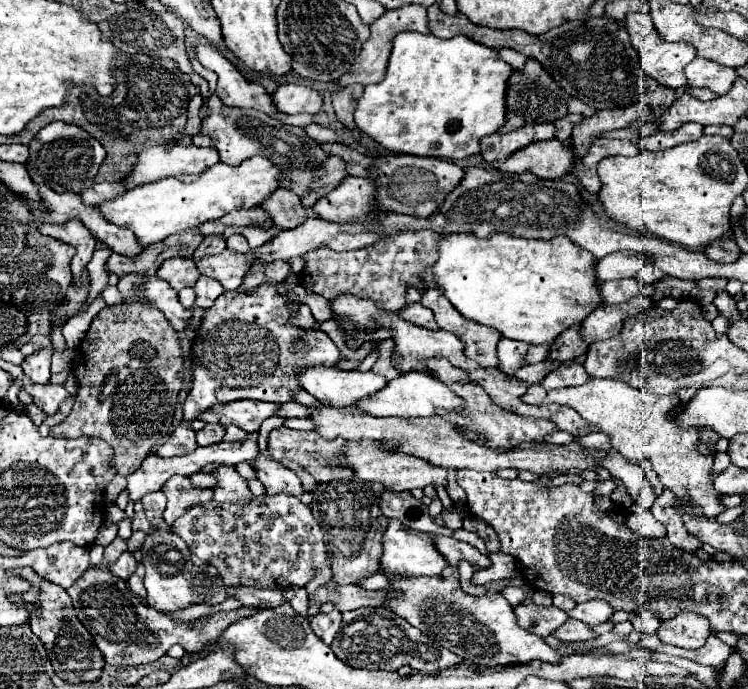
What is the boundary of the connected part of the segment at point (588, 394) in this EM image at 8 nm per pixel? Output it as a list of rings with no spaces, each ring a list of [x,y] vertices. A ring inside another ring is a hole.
[[[589,379],[581,387],[553,391],[545,391],[541,383],[535,383],[527,389],[523,401],[529,405],[559,403],[573,407],[589,425],[595,425],[603,433],[607,433],[611,437],[613,449],[619,451],[625,459],[641,461],[647,457],[653,463],[653,469],[659,475],[661,483],[679,499],[691,501],[695,507],[701,507],[705,517],[713,519],[725,511],[725,505],[719,503],[719,493],[713,487],[715,455],[697,451],[697,445],[701,441],[699,433],[683,431],[669,419],[669,411],[679,405],[677,395],[653,395],[635,387],[627,387],[627,383],[615,379]]]

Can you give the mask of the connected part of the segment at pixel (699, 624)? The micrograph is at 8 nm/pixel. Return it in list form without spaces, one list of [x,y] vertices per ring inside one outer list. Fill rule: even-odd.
[[[679,613],[671,621],[663,621],[657,629],[657,635],[667,645],[697,649],[703,647],[703,643],[711,635],[711,629],[705,617],[695,613]]]

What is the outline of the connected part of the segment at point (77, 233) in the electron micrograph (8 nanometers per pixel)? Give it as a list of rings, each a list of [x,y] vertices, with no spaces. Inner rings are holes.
[[[69,219],[63,225],[47,223],[47,227],[39,227],[39,233],[59,239],[63,243],[69,243],[77,249],[71,271],[73,271],[73,283],[81,285],[81,271],[89,263],[89,259],[95,251],[95,237],[91,235],[91,231],[87,231],[87,227],[83,223],[79,223],[79,219]]]

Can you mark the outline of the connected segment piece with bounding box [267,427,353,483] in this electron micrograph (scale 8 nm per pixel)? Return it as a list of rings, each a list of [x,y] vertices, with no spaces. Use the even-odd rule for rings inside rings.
[[[277,427],[269,433],[269,453],[273,459],[281,461],[281,459],[291,459],[301,463],[303,467],[307,467],[307,471],[319,481],[319,483],[327,483],[327,481],[341,481],[341,479],[351,479],[353,471],[349,467],[339,467],[333,469],[339,463],[339,455],[343,455],[343,447],[347,447],[347,443],[343,439],[335,439],[335,441],[327,441],[321,435],[317,435],[315,431],[293,431],[287,427]]]

